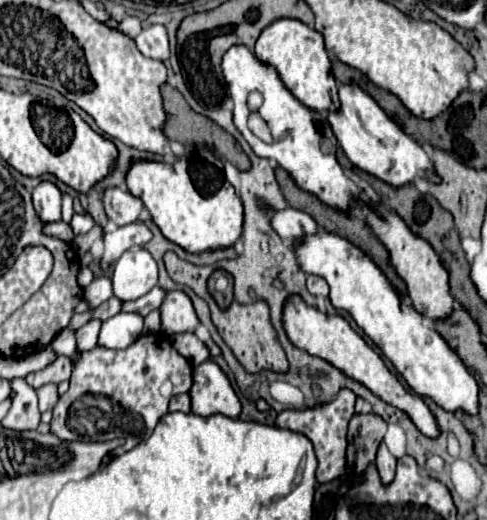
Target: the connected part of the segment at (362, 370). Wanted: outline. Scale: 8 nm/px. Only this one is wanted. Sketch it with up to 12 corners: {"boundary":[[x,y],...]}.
{"boundary":[[284,306],[296,348],[330,362],[382,402],[440,436],[420,394],[402,386],[338,314]]}

